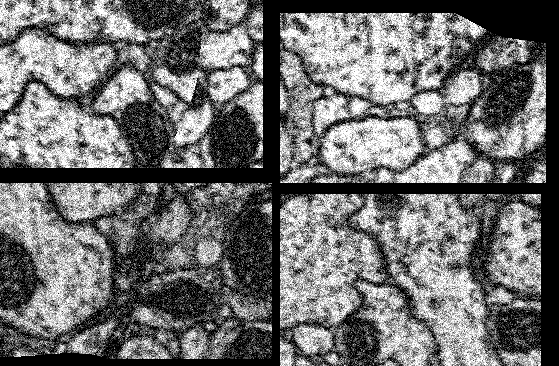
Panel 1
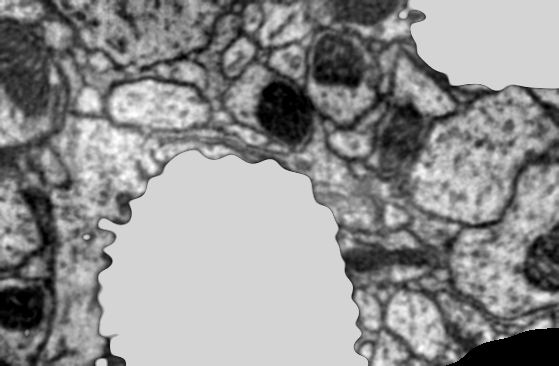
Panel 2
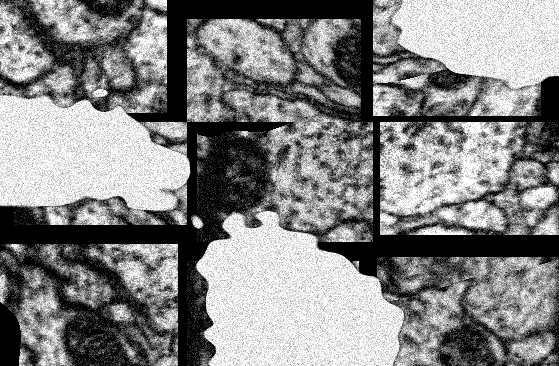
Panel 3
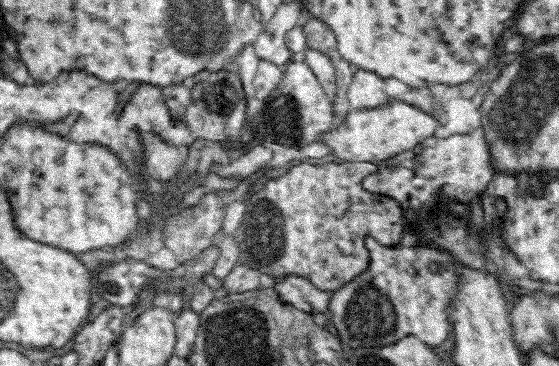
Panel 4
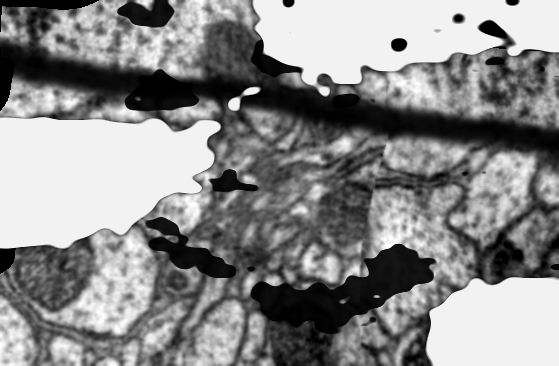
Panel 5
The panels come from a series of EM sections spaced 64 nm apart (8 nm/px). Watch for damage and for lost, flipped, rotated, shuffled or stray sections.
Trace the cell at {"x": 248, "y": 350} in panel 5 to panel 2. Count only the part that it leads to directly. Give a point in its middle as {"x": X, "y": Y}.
{"x": 368, "y": 309}

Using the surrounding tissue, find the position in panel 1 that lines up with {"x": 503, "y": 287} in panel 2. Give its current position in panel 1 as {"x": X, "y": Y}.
{"x": 57, "y": 300}

